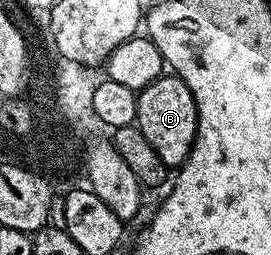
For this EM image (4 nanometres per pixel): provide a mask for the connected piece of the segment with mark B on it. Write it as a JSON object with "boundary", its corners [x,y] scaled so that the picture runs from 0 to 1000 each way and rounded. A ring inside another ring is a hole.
{"boundary":[[[598,294],[568,310],[506,376],[506,467],[498,490],[539,533],[542,557],[572,584],[572,604],[620,655],[661,655],[690,624],[712,553],[727,537],[727,424],[720,388],[649,294]]]}

